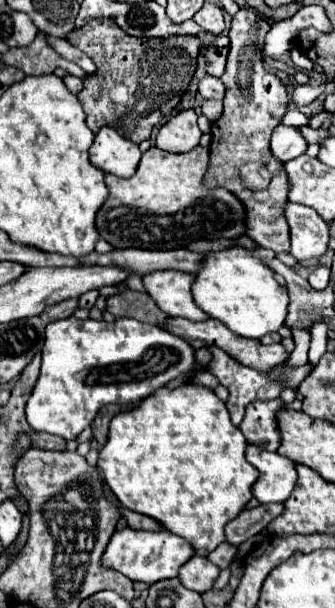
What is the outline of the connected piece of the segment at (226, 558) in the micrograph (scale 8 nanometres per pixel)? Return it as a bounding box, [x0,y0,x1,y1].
[208,542,236,568]

